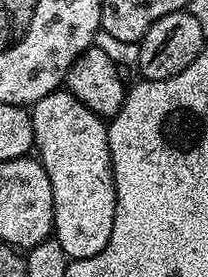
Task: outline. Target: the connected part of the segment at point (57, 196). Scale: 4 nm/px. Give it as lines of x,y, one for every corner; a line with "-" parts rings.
65,88
44,95
32,106
30,118
37,156
52,183
53,236
64,247
67,258
88,259
104,251
109,243
118,202
110,166
107,122

